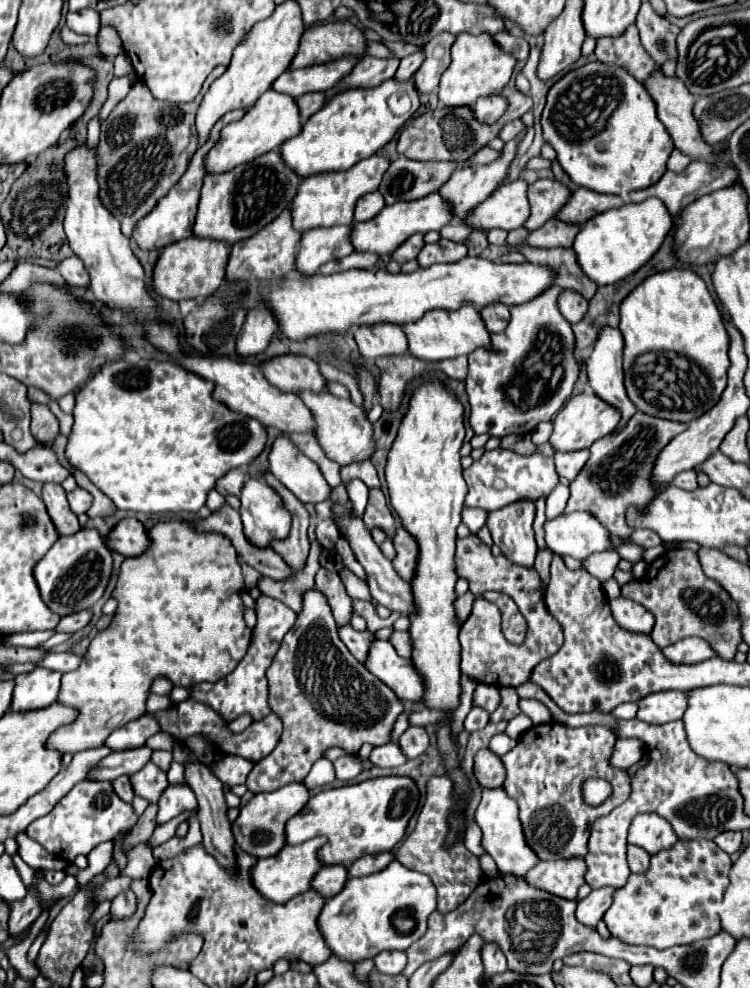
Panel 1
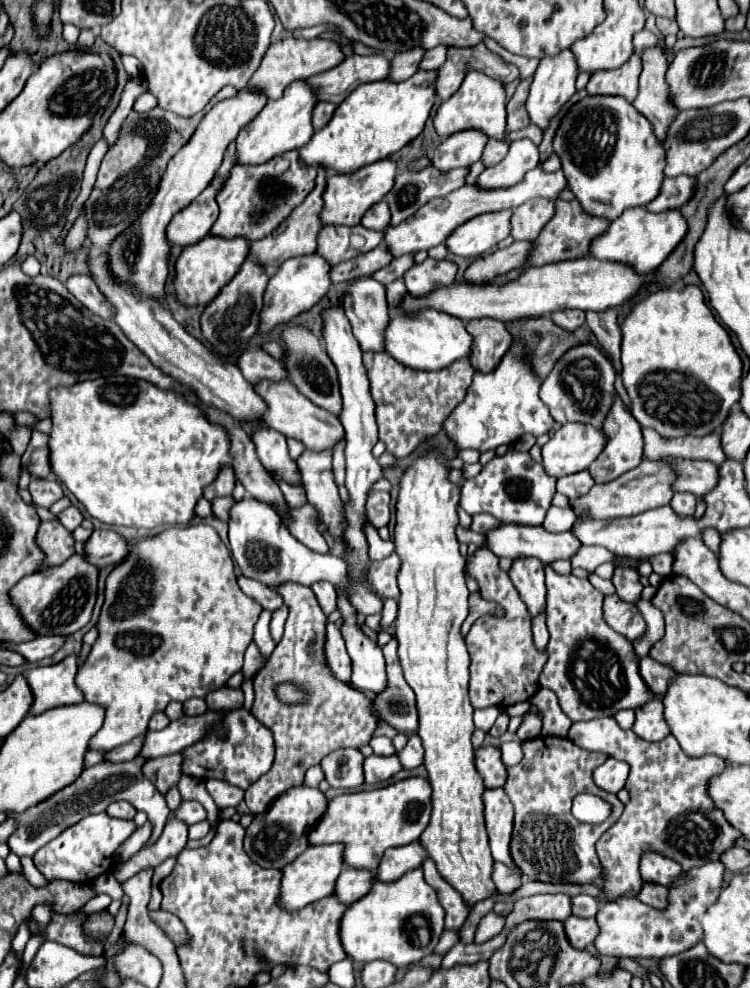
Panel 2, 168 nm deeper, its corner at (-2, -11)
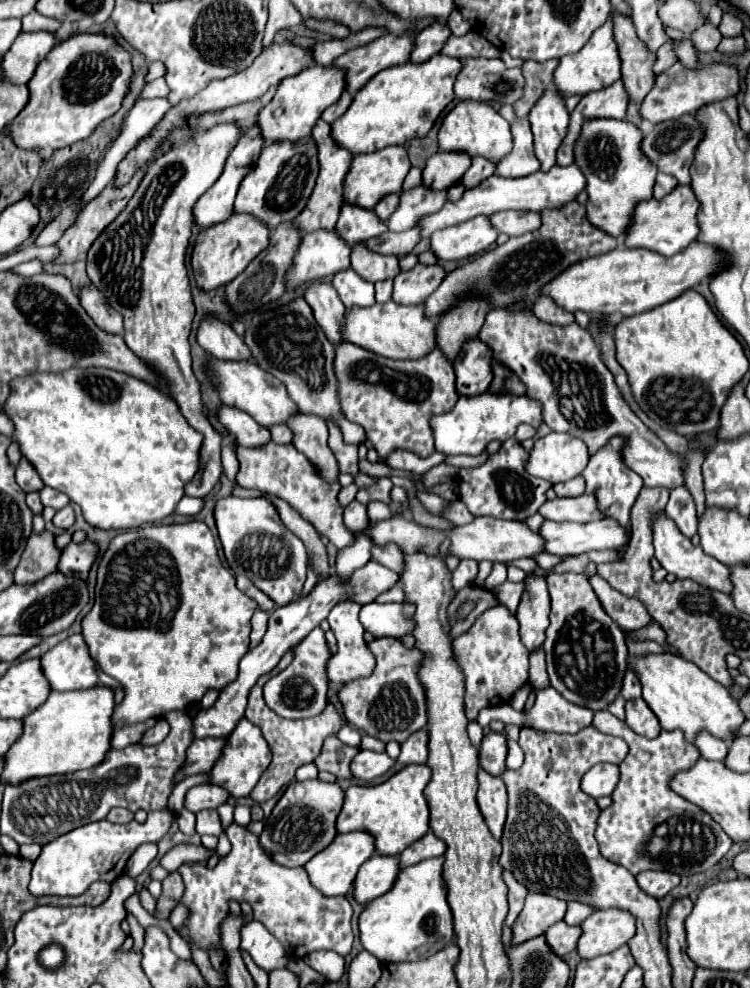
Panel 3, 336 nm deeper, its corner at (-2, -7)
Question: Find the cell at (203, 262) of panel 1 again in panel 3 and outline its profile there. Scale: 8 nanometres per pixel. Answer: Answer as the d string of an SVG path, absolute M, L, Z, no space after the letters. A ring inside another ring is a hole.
M228 217L224 223L216 223L208 229L202 229L196 237L194 249L192 249L192 273L196 279L196 285L204 291L210 289L218 289L228 285L236 275L240 275L246 265L268 247L268 237L270 231L268 227L260 225L260 221L256 221L254 217Z

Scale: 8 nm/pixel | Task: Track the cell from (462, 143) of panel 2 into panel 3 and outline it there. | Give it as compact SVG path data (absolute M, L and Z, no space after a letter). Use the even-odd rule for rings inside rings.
M436 151L424 167L424 185L432 189L452 187L470 167L470 155L462 151Z

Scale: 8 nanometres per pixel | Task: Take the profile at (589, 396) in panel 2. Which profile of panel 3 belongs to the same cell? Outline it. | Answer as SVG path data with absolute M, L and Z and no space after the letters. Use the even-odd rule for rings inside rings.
M494 309L488 313L486 323L480 331L480 339L484 339L484 343L490 345L490 349L494 351L494 357L498 361L502 361L506 367L510 367L528 387L526 395L532 399L538 399L544 403L544 421L550 425L552 431L566 431L572 433L574 437L580 437L586 441L590 455L600 449L602 445L606 445L606 441L614 435L626 435L628 437L628 445L624 451L624 459L626 465L632 467L642 479L646 487L666 487L666 489L674 489L684 485L684 455L678 455L674 451L670 451L664 441L660 441L660 437L656 437L654 431L650 431L634 413L632 409L626 405L626 401L622 399L612 373L608 371L608 367L602 363L600 357L600 349L594 343L592 335L582 329L578 323L574 325L566 325L566 327L558 327L558 325L550 325L550 323L542 323L538 321L532 311L508 311L508 309Z

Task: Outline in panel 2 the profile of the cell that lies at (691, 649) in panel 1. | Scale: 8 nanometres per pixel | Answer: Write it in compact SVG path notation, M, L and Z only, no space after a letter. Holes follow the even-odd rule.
M648 655L640 659L640 677L644 677L644 683L648 683L648 689L652 689L652 697L660 697L666 691L668 679L672 679L676 673L672 667L658 665L658 661L652 661Z

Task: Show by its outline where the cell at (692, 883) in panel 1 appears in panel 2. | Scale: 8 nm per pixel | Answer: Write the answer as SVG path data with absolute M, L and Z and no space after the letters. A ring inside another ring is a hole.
M712 861L692 871L684 871L680 879L670 887L668 895L668 909L658 911L644 905L638 899L618 899L600 907L596 921L598 921L598 937L594 947L600 955L612 957L670 957L678 955L696 943L702 941L702 927L700 917L706 909L716 901L722 889L722 875L724 865L720 861Z

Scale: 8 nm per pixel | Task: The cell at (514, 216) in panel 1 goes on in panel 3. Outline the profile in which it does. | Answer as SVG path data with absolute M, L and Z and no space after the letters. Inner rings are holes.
M474 217L460 225L432 233L430 247L442 261L458 261L488 249L498 237L490 217Z

